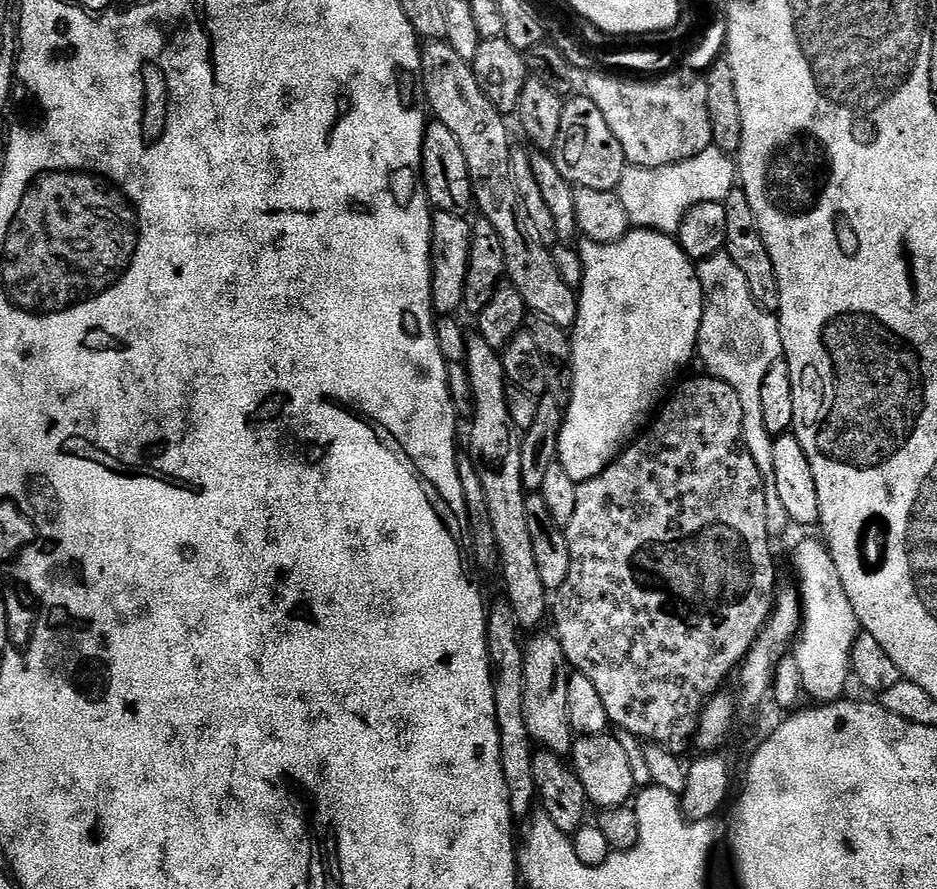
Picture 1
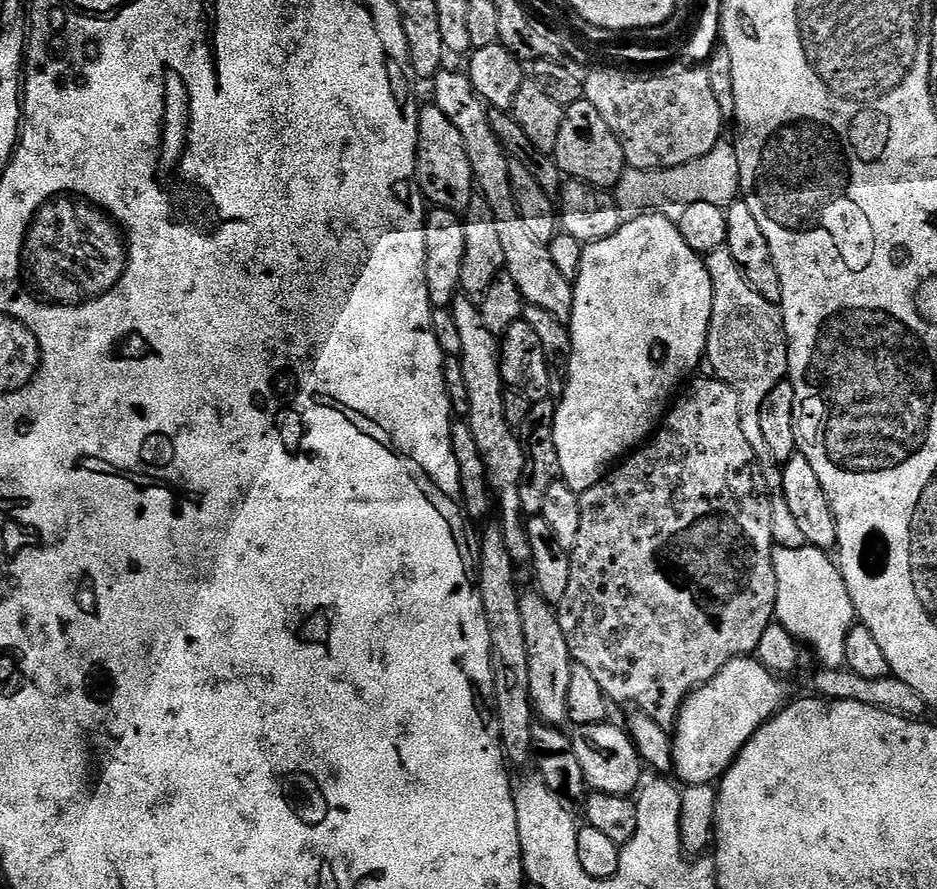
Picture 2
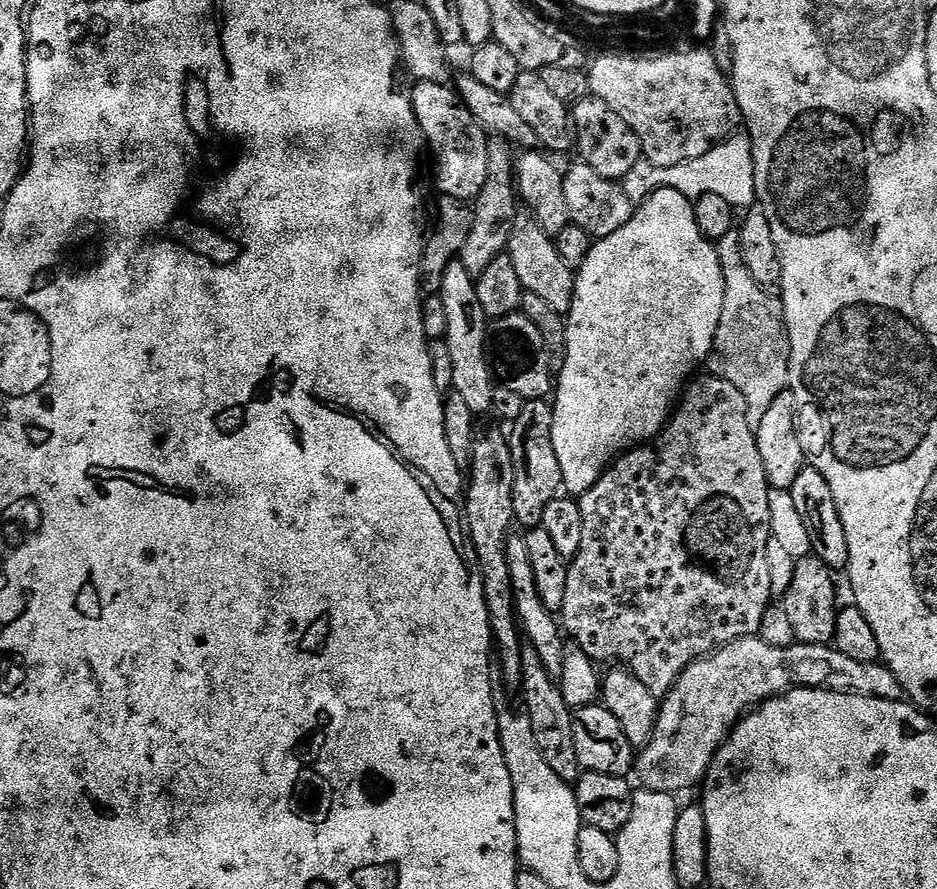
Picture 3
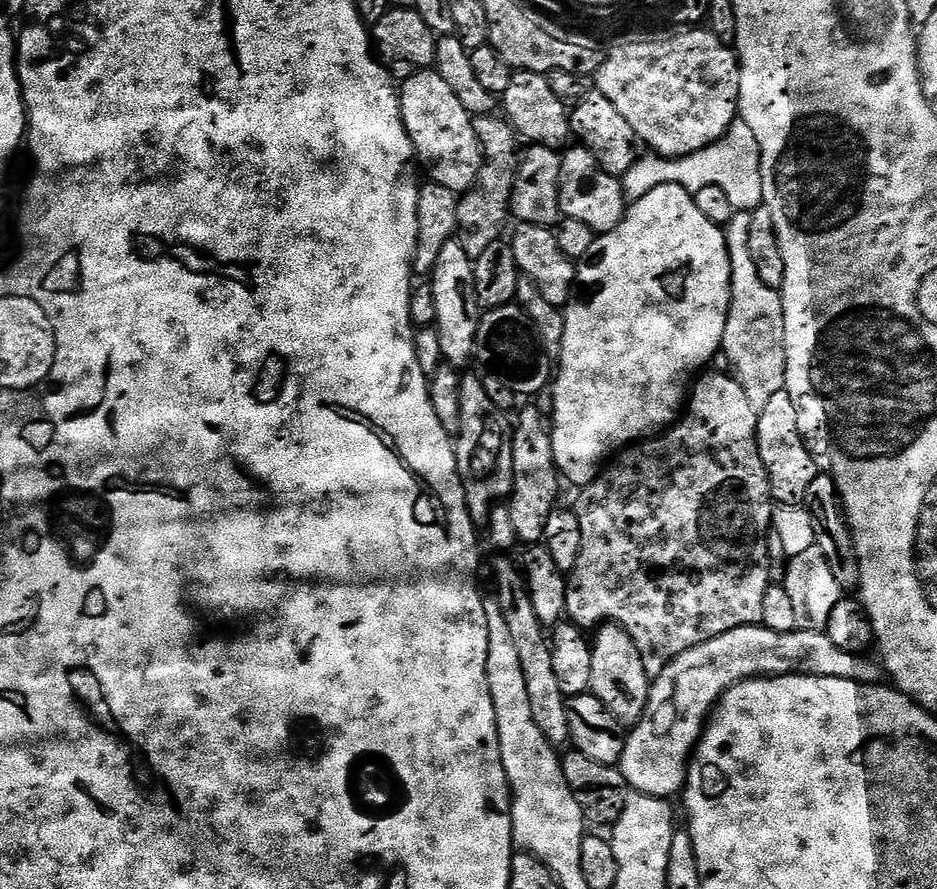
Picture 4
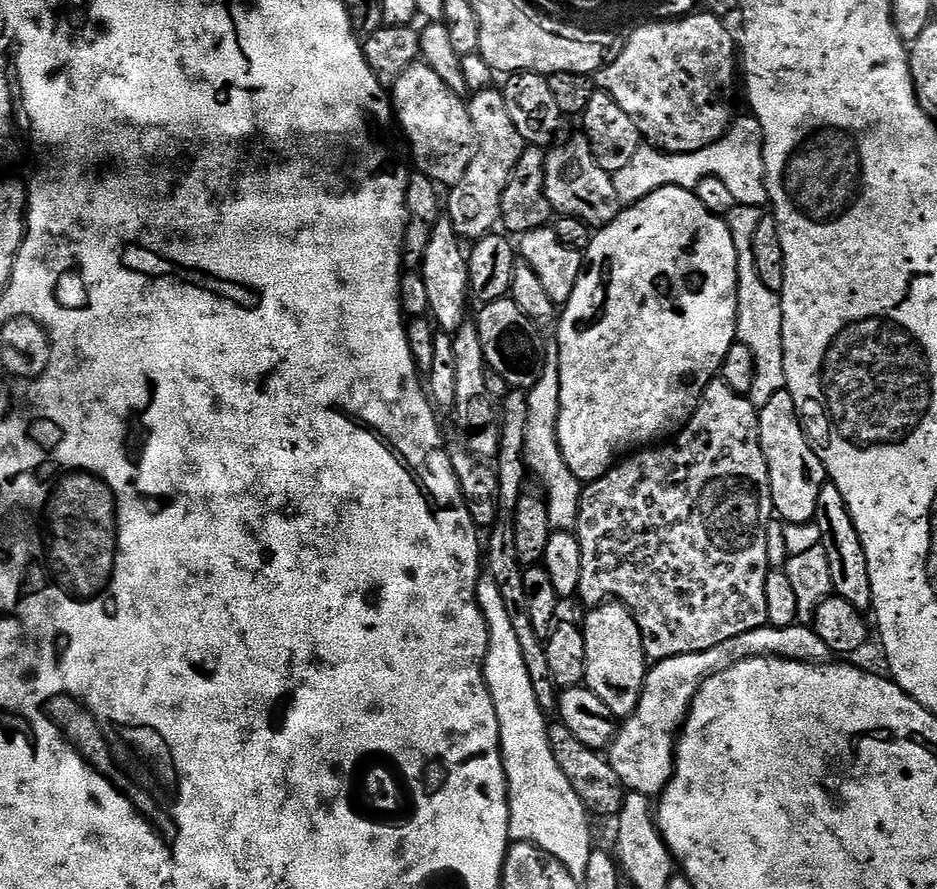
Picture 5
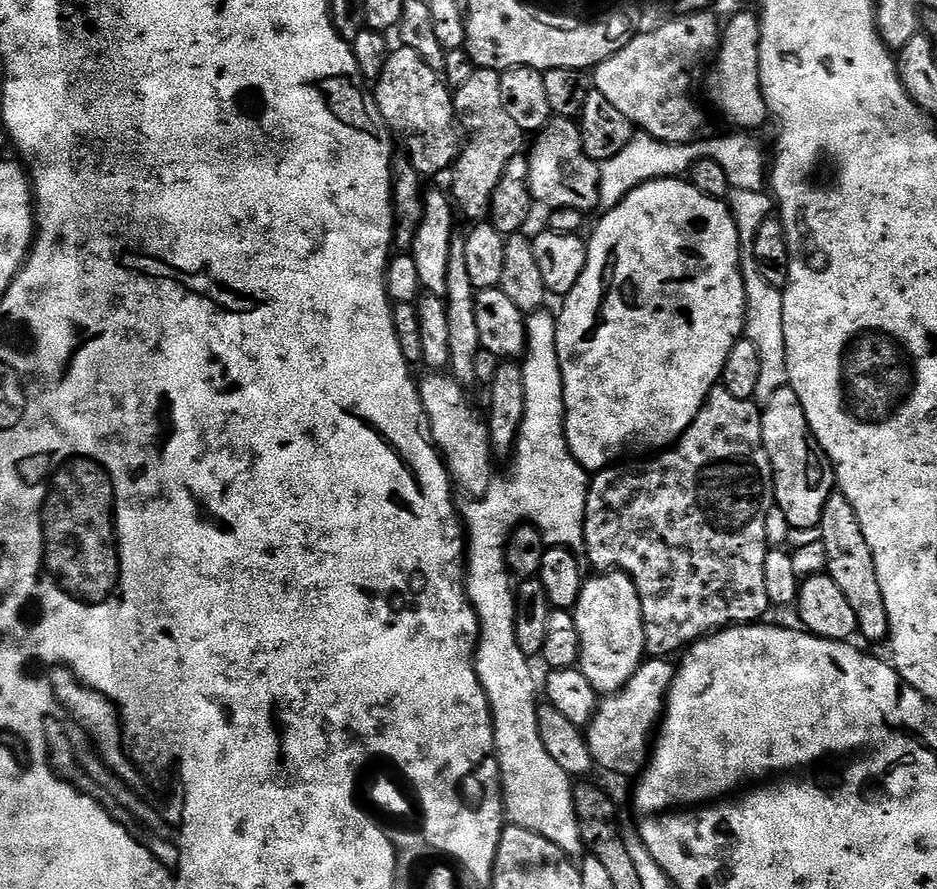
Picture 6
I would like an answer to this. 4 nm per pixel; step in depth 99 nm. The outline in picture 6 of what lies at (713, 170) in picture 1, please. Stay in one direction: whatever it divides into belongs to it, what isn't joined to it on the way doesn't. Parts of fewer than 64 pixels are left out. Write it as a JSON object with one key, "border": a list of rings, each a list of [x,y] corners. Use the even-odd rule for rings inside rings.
{"border":[[[736,134],[740,136],[724,136],[721,140],[704,140],[690,144],[667,144],[655,140],[652,136],[633,135],[632,141],[622,150],[622,154],[614,154],[614,158],[600,164],[600,208],[607,210],[618,206],[626,194],[630,194],[638,186],[651,180],[680,178],[699,160],[713,160],[726,170],[726,178],[733,188],[761,191],[766,184],[766,160],[760,144],[752,134]]]}

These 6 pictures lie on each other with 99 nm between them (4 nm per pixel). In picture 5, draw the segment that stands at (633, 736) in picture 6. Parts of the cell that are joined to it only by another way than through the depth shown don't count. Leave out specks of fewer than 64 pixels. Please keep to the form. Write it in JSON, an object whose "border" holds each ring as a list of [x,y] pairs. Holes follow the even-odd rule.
{"border":[[[797,622],[785,628],[765,626],[750,630],[710,650],[655,661],[644,677],[644,689],[634,714],[619,725],[606,752],[610,766],[614,766],[614,774],[618,774],[628,792],[659,797],[672,781],[678,737],[702,682],[707,676],[728,667],[732,661],[745,660],[747,656],[781,656],[784,660],[800,660],[804,664],[819,666],[829,659],[830,653],[826,642],[818,638],[815,627]]]}

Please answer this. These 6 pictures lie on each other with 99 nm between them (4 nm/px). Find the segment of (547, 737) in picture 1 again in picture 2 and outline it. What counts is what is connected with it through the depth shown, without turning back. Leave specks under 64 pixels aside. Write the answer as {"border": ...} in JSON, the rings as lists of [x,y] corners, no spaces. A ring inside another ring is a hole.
{"border":[[[535,590],[521,591],[522,633],[526,638],[526,662],[530,668],[530,698],[533,713],[543,723],[564,726],[569,723],[566,693],[570,690],[572,655],[566,646],[566,637],[556,617],[556,608],[544,601]]]}

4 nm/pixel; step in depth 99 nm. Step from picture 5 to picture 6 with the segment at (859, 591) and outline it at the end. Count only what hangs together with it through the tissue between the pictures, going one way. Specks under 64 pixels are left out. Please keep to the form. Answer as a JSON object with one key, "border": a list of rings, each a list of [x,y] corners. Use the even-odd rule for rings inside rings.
{"border":[[[838,490],[833,491],[826,502],[819,528],[820,542],[826,548],[827,575],[832,576],[842,594],[846,594],[846,602],[850,602],[854,618],[858,618],[857,633],[868,640],[887,641],[890,618],[886,614],[886,602],[882,599],[882,586],[878,586],[878,570],[874,566],[870,546],[866,546],[866,534],[862,534],[858,514],[854,514],[854,506],[850,506],[848,499]]]}

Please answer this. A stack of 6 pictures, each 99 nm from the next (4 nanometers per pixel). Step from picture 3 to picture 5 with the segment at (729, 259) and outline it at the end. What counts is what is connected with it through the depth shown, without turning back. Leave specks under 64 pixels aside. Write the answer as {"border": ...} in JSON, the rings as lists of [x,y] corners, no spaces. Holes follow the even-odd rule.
{"border":[[[737,204],[727,214],[730,238],[734,238],[734,250],[738,250],[738,314],[736,315],[736,339],[739,347],[744,347],[752,355],[752,368],[756,377],[752,380],[752,389],[746,392],[753,406],[758,410],[774,398],[774,394],[785,391],[786,362],[782,346],[782,302],[780,293],[766,290],[758,270],[754,267],[754,233],[758,231],[758,222],[762,212],[760,208],[751,208]]]}

